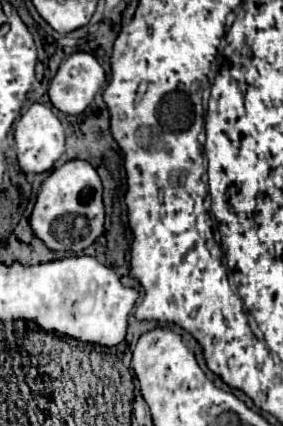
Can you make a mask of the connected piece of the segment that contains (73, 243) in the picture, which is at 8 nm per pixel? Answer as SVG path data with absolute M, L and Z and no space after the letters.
M81 159L67 161L43 181L31 215L31 227L49 249L85 249L103 233L103 225L103 185L91 163Z

